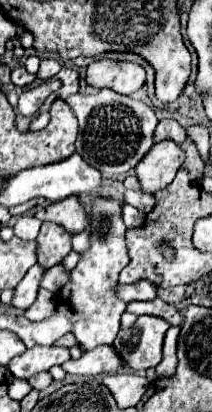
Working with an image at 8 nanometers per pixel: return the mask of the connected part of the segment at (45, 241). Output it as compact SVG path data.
M42 223L38 235L38 263L50 269L52 265L60 263L72 251L72 235L56 223Z

